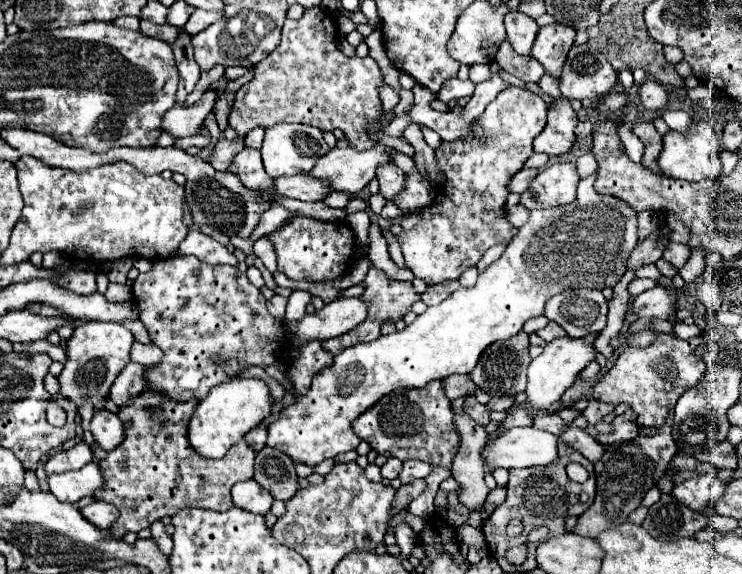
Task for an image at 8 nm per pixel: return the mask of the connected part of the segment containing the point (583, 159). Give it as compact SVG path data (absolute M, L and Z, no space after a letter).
M586 151L584 155L580 155L576 159L576 165L578 165L580 177L588 177L590 173L594 173L598 169L598 163L596 163L596 157L592 155L592 151Z

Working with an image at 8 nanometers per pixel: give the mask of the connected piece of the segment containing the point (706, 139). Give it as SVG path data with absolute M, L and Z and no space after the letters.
M706 121L692 123L692 127L686 135L676 133L676 131L668 131L664 135L664 149L660 153L658 165L664 171L664 175L668 175L672 179L686 179L686 181L716 179L720 175L720 169L722 169L720 143L718 143L716 133L712 131L712 127Z

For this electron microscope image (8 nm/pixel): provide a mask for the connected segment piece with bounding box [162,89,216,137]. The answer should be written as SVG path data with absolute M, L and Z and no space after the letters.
M208 89L200 101L196 101L190 107L184 105L174 105L162 119L162 131L174 135L174 137L190 137L190 135L198 135L206 115L214 109L216 103L216 93L212 89Z

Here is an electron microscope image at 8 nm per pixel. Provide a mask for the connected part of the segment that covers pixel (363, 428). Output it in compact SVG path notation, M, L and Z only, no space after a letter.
M438 379L422 389L396 389L384 395L370 407L370 411L358 415L352 427L356 435L368 441L376 453L396 457L400 461L420 459L434 467L450 469L460 447L460 435L454 427L450 399L446 397L444 385Z

